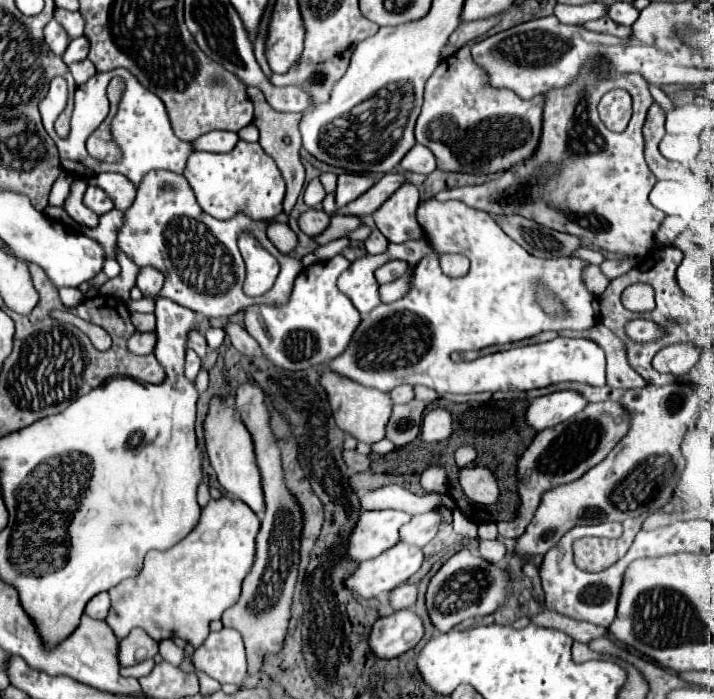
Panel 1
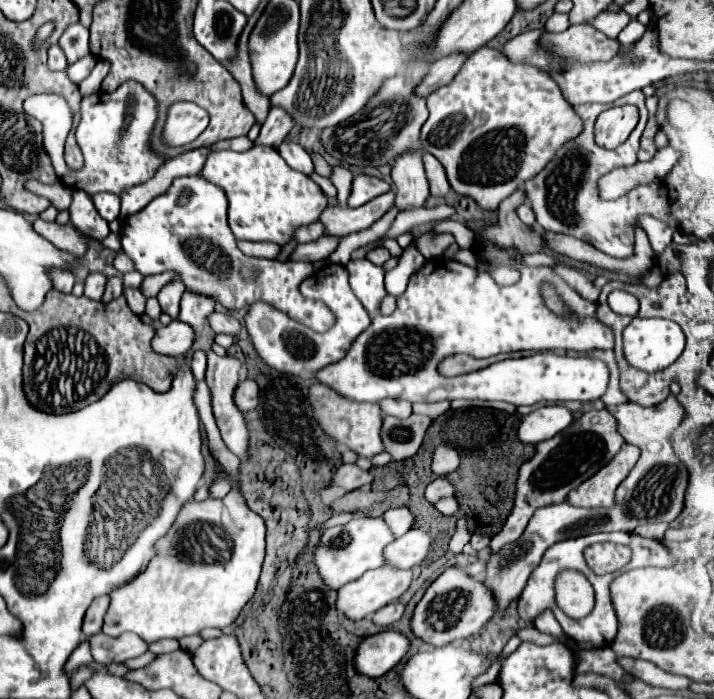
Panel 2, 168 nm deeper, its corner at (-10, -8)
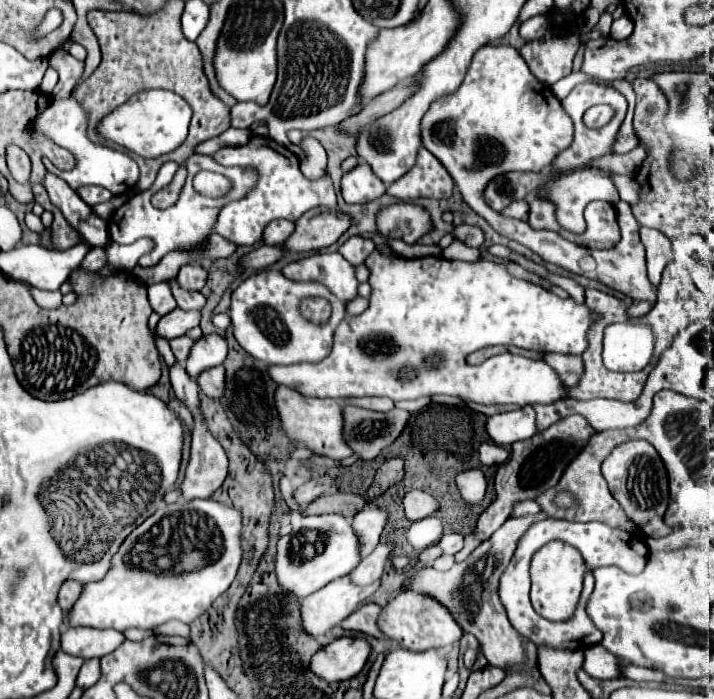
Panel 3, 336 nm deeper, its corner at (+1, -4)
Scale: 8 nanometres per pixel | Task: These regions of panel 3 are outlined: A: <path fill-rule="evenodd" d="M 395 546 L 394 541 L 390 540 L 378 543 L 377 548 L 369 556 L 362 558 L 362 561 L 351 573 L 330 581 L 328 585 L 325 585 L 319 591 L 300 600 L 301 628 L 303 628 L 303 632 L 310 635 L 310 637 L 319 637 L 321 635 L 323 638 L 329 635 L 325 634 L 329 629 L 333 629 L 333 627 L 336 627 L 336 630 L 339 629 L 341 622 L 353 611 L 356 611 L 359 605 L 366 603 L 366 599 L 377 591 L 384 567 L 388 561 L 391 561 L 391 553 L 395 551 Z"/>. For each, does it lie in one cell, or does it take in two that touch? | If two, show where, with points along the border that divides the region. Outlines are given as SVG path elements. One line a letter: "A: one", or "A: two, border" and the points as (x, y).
A: two, border (349, 574), (348, 577), (360, 586), (376, 580), (379, 581)

